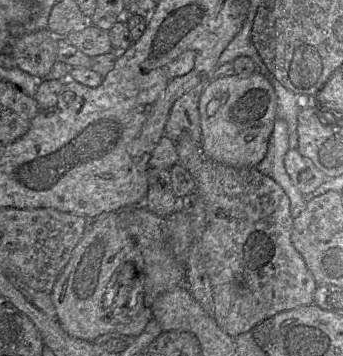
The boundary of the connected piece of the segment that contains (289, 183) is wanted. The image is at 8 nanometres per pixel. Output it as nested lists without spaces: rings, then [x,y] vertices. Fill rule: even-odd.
[[[282,124],[273,136],[266,158],[256,166],[257,170],[276,181],[292,199],[295,222],[307,208],[307,198],[297,188],[287,168],[287,154],[291,148],[291,135]]]

